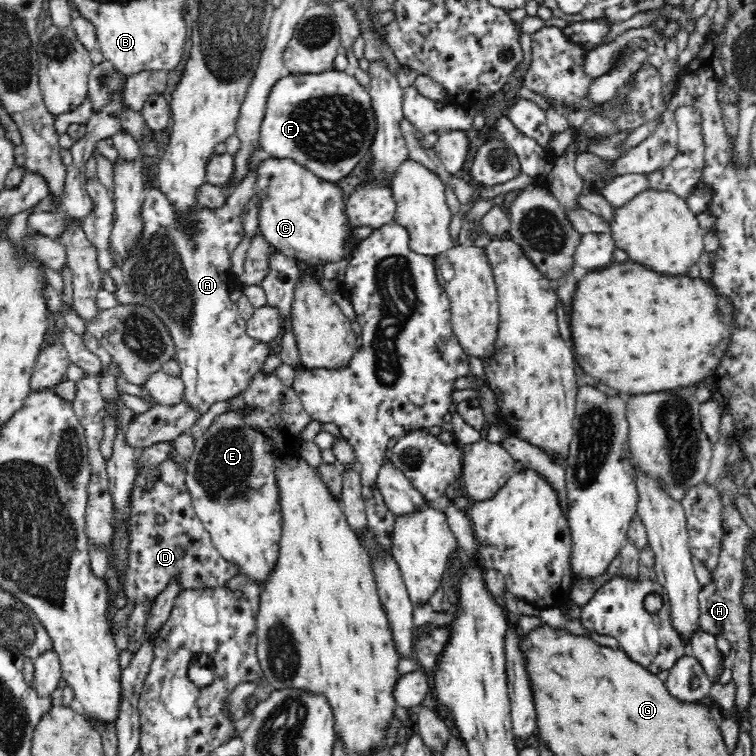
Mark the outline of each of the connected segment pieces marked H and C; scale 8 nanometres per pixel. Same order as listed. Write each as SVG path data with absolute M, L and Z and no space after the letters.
M721 476L715 484L716 487L718 487L718 493L720 493L720 499L722 499L722 503L724 503L724 544L722 544L722 552L720 552L720 564L718 564L718 568L714 570L712 585L706 585L698 593L699 613L696 624L703 631L728 639L730 645L732 645L732 650L730 650L728 658L730 658L730 662L732 662L732 680L736 683L736 687L738 687L738 690L736 690L735 704L733 705L734 709L727 715L716 705L710 708L710 715L712 715L713 720L716 722L716 726L720 728L727 748L732 754L732 750L734 750L736 744L738 744L738 734L740 734L738 723L743 719L742 714L747 714L746 708L748 708L748 702L750 702L750 698L754 692L749 684L752 643L749 635L747 614L741 601L745 542L750 538L751 530L750 527L744 523L742 517L740 517L740 512L737 512L736 508L733 507L733 496L737 493L738 486L736 486L732 480L729 480L727 476Z
M270 158L260 164L258 188L260 198L260 234L271 247L308 266L326 265L353 258L359 248L354 242L354 225L346 213L342 188L328 182L293 158Z

